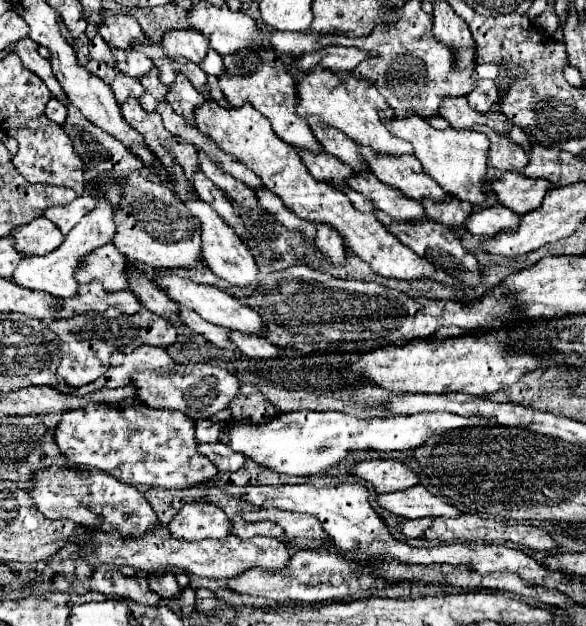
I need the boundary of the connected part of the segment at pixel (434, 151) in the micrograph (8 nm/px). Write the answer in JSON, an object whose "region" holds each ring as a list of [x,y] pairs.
{"region":[[[408,114],[406,118],[386,118],[384,120],[390,132],[402,140],[408,140],[414,146],[414,156],[420,160],[424,172],[434,178],[446,192],[456,196],[458,200],[466,200],[470,204],[484,204],[488,198],[486,188],[486,172],[488,172],[488,136],[476,130],[436,130],[418,114]]]}

